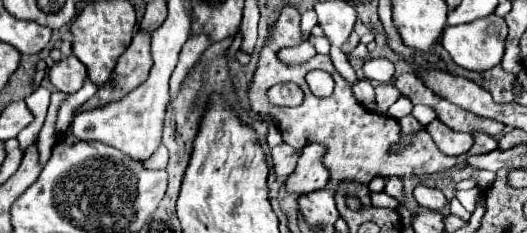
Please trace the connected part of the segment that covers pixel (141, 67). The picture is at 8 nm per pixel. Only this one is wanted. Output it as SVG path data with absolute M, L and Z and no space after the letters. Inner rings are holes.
M147 31L135 33L133 43L119 57L111 85L103 85L83 107L79 107L79 111L95 109L95 107L101 107L105 103L119 101L147 79L151 65L153 65L151 51L149 51L149 39L151 39L151 33L147 33Z

